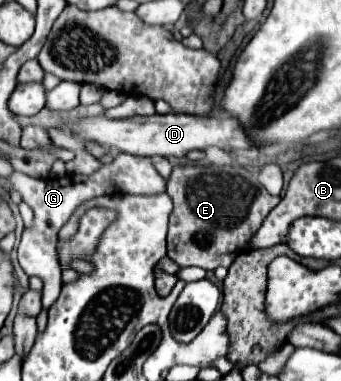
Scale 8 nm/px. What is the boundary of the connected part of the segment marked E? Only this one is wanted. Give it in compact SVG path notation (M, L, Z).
M173 166L173 174L167 182L167 194L173 200L173 212L169 216L169 252L167 256L179 266L199 266L215 270L217 266L231 266L235 256L247 250L251 238L261 228L267 214L279 204L281 198L269 196L255 174L239 166Z

